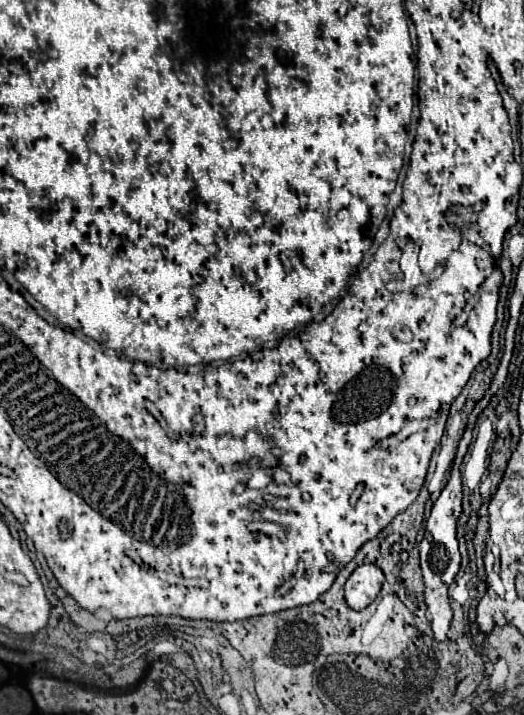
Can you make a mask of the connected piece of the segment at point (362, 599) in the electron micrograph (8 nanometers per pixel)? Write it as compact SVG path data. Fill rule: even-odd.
M376 565L356 567L344 585L346 603L356 611L368 607L376 599L382 583L384 583L384 573L380 567Z

